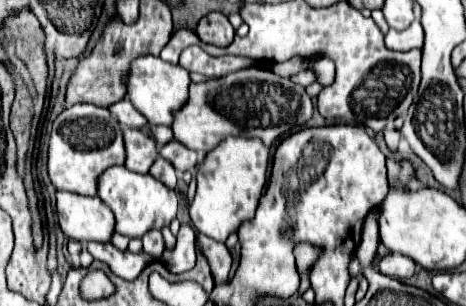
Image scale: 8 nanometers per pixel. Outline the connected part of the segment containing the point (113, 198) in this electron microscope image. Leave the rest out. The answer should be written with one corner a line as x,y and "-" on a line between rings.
110,167
106,173
102,173
98,181
98,195
100,199
112,209
116,217
116,233
122,233
126,237
142,237
150,229
162,229
172,223
178,211
178,193
172,189
166,189
158,179
152,175
140,175
132,173
126,167

